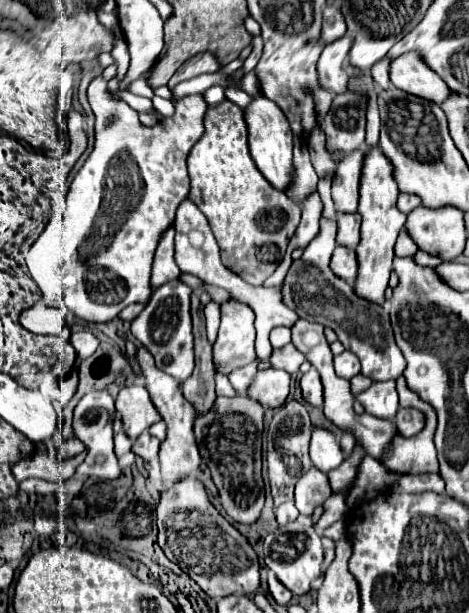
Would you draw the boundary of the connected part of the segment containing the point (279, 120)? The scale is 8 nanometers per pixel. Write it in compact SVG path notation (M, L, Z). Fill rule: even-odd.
M261 92L253 94L251 104L243 112L245 112L247 130L249 130L249 150L251 150L251 158L255 160L257 168L261 170L261 174L277 190L285 190L289 186L289 182L291 182L289 174L293 170L293 164L291 164L291 156L293 156L293 132L289 130L287 116L283 114L283 110L275 102L271 102Z

